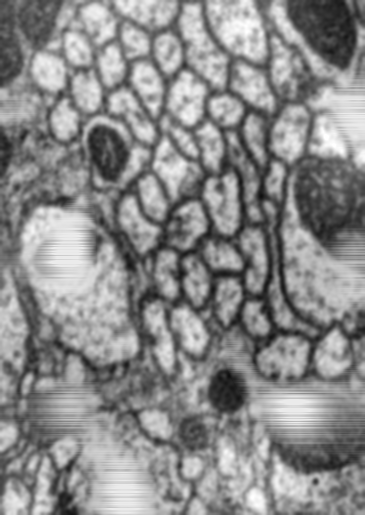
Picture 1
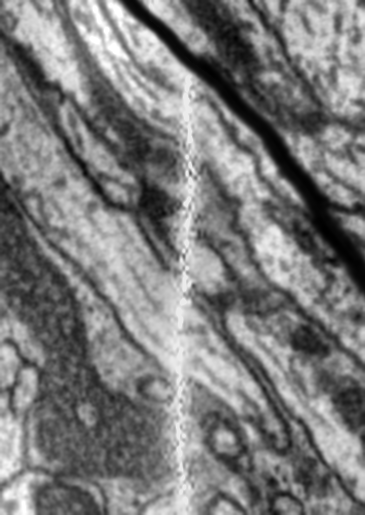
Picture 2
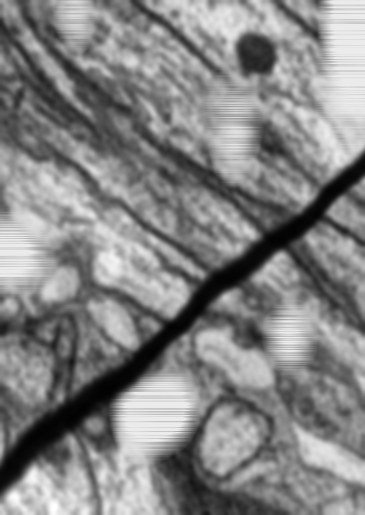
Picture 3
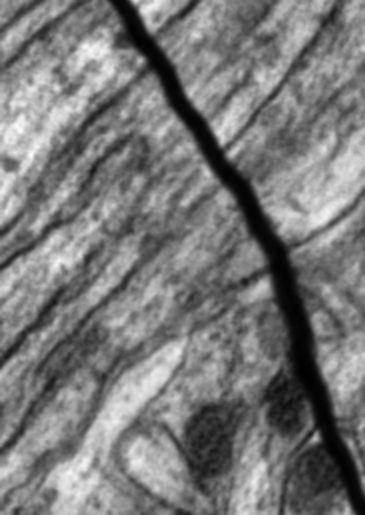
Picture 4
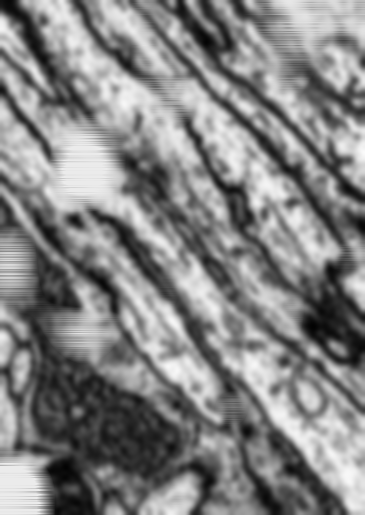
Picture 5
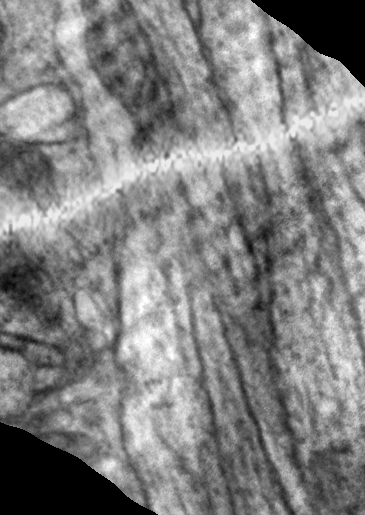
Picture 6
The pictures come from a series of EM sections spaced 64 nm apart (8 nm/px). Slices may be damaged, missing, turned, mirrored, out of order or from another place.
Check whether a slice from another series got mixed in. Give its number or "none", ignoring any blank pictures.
1

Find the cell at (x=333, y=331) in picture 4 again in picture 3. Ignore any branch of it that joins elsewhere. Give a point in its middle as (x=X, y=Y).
(x=46, y=331)

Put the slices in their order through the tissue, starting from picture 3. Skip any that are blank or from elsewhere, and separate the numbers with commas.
3, 6, 4, 5, 2

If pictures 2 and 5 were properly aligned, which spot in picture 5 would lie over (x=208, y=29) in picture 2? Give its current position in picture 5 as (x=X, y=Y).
(x=226, y=28)

